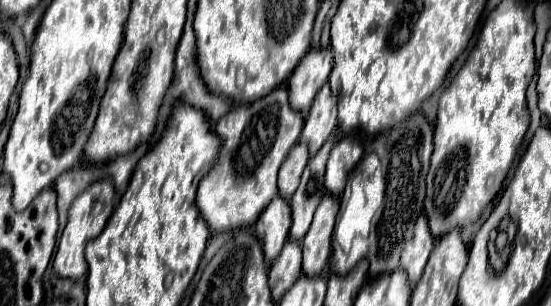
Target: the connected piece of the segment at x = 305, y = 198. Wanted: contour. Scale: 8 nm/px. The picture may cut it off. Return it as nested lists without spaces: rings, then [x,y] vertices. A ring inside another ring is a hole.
[[[330,137],[330,145],[324,145],[314,159],[308,161],[300,187],[296,189],[290,207],[292,207],[292,227],[290,227],[290,241],[302,241],[302,237],[308,233],[308,227],[312,223],[314,211],[320,205],[326,189],[324,189],[324,173],[326,173],[326,161],[330,155],[330,149],[334,147],[334,137]]]

